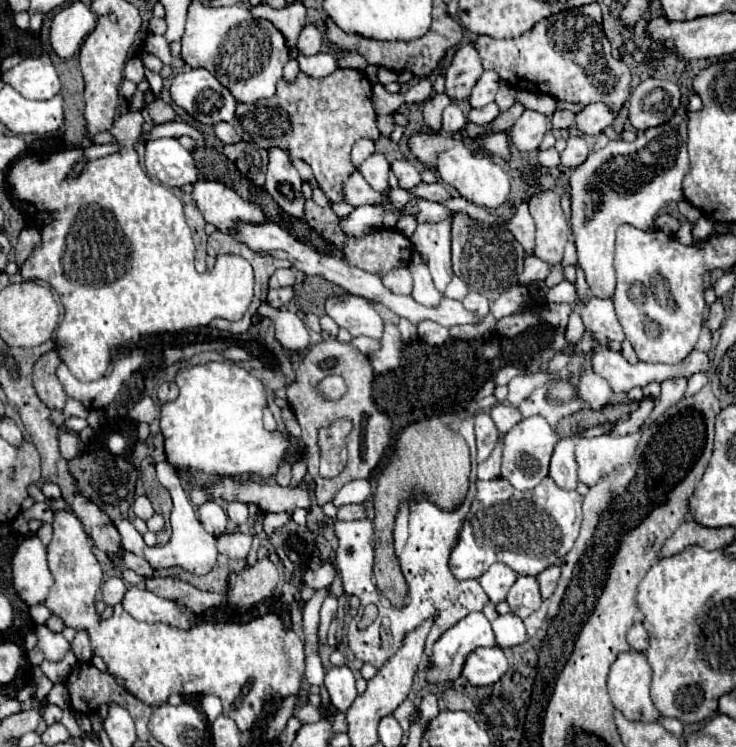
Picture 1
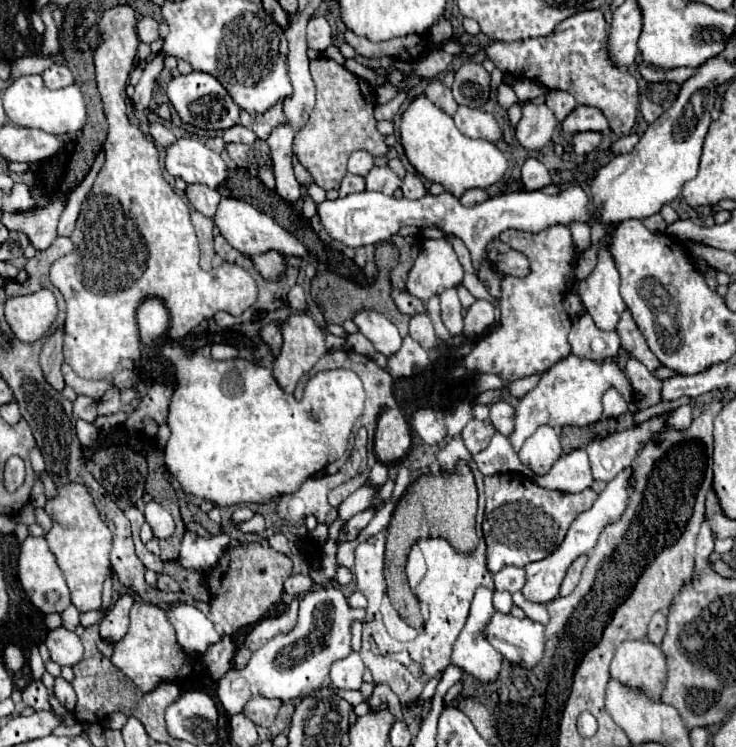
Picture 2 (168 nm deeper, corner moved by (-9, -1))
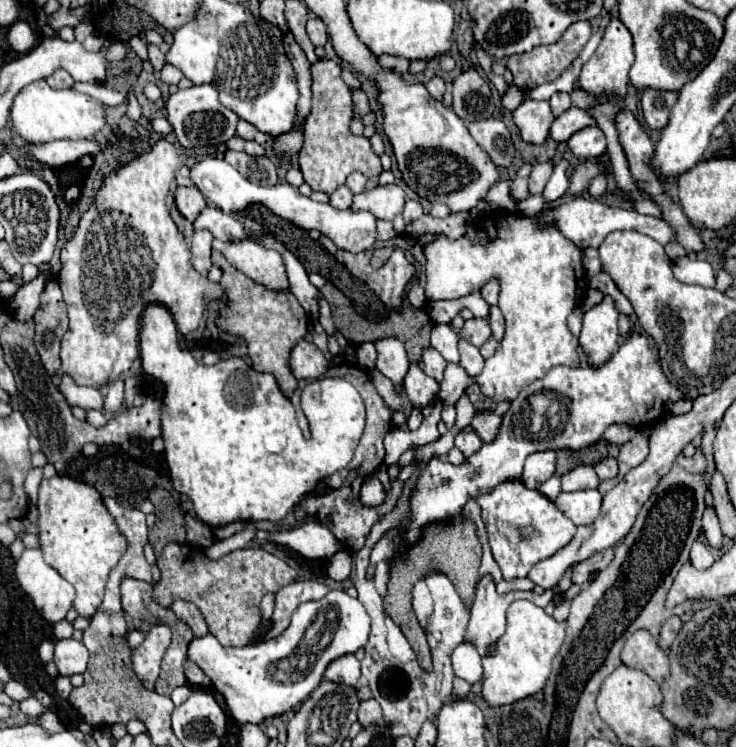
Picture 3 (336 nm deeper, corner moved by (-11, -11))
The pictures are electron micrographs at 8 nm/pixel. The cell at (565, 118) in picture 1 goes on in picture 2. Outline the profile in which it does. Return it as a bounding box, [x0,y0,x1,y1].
[545,91,577,121]

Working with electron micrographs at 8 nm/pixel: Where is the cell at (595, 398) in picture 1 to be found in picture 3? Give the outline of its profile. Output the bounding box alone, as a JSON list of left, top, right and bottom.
[603,423,635,445]

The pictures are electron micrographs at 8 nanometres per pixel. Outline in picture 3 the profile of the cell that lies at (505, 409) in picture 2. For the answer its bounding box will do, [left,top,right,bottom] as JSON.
[473,413,501,443]

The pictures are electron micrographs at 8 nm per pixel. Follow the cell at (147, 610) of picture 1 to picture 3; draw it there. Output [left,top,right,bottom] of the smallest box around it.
[189,591,369,725]

